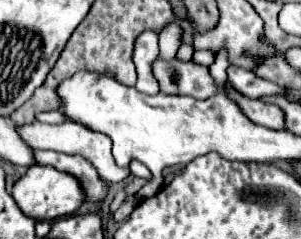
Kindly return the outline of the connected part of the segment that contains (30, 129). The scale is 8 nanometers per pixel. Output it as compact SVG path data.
M33 122L29 126L21 126L17 128L19 136L31 146L31 148L41 148L41 150L55 150L55 152L65 152L65 154L79 154L83 158L87 158L97 172L101 174L103 180L107 180L109 184L115 182L123 182L129 176L127 168L121 168L113 162L111 156L111 142L109 138L105 138L105 134L97 134L95 130L85 130L85 126L77 126L75 122L63 122L63 124L41 124L41 122Z

